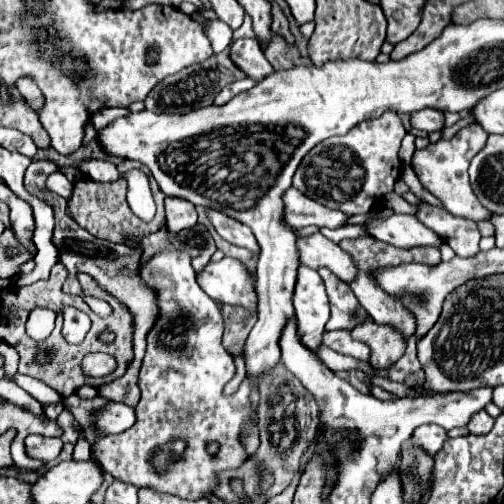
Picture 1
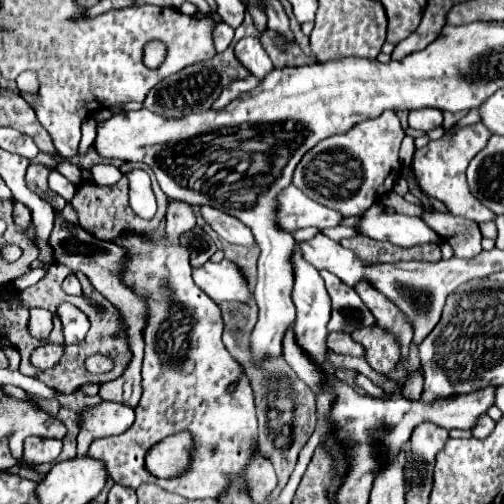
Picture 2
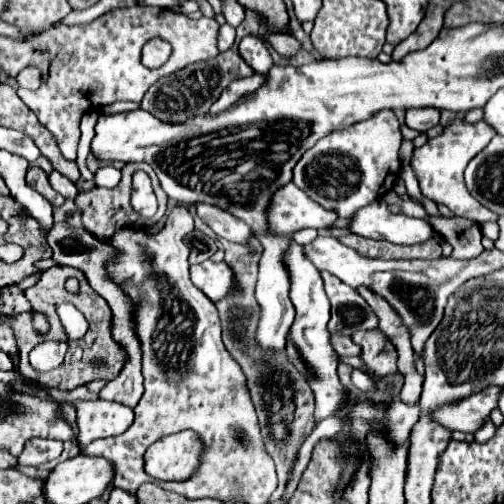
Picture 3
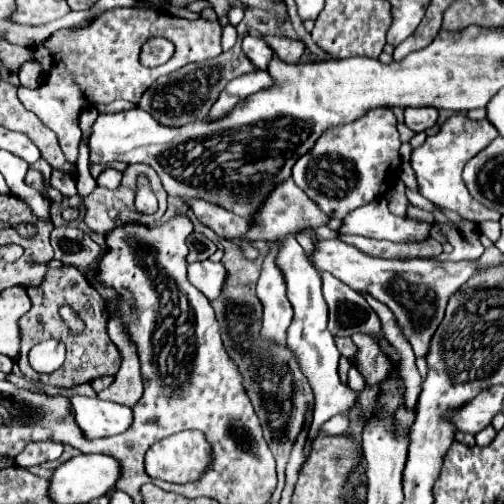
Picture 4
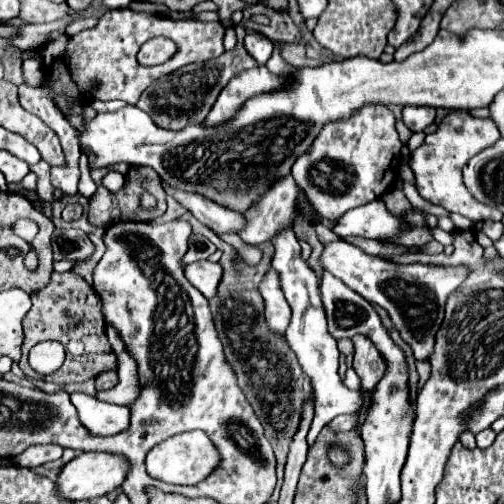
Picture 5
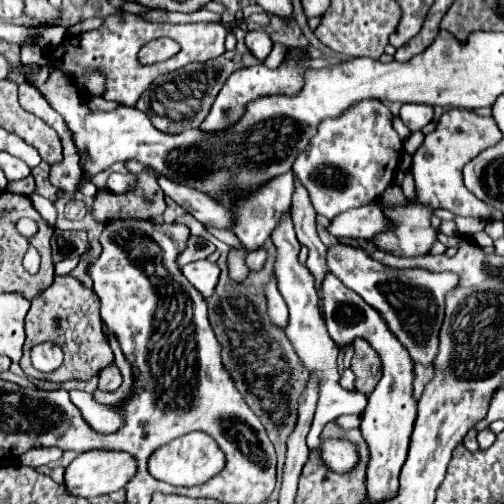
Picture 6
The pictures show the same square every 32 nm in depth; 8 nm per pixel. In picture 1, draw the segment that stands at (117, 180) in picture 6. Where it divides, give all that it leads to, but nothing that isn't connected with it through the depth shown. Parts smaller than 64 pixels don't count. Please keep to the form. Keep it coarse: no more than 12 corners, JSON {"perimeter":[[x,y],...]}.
{"perimeter":[[90,160],[78,166],[98,182],[118,180],[118,170],[112,162]]}

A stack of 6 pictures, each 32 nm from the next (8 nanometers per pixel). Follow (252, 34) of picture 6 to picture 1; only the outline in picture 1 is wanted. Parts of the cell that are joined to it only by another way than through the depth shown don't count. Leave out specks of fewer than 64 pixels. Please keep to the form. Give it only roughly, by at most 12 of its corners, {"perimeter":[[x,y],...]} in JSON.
{"perimeter":[[256,38],[232,42],[232,60],[254,80],[274,70]]}

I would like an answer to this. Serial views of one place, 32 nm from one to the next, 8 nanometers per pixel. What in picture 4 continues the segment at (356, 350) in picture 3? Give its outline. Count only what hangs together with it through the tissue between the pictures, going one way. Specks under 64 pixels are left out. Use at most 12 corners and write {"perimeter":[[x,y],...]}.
{"perimeter":[[336,338],[336,348],[348,358],[356,354],[350,338]]}

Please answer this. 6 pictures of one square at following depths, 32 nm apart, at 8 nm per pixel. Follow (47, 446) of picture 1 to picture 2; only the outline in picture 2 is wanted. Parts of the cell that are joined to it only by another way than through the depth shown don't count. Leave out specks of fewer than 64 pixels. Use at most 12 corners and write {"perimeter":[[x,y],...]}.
{"perimeter":[[30,436],[22,464],[52,462],[62,452],[62,440]]}

